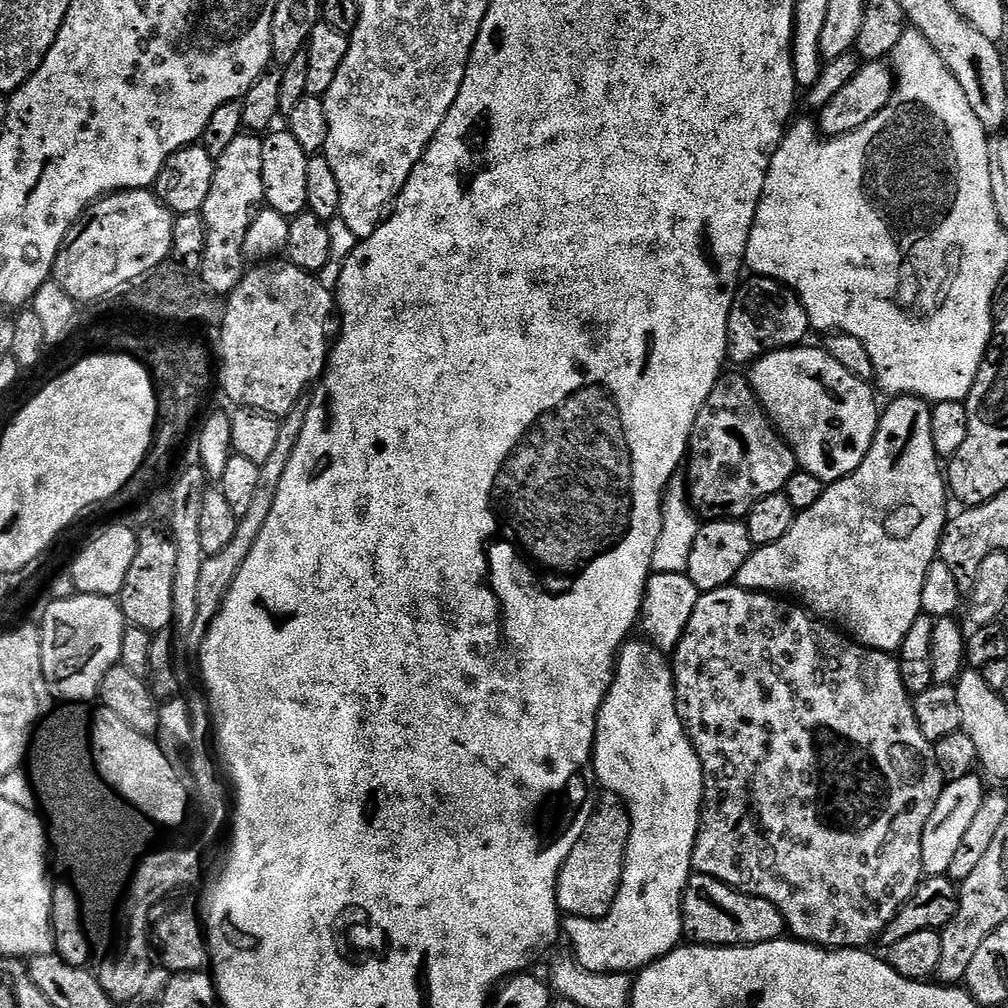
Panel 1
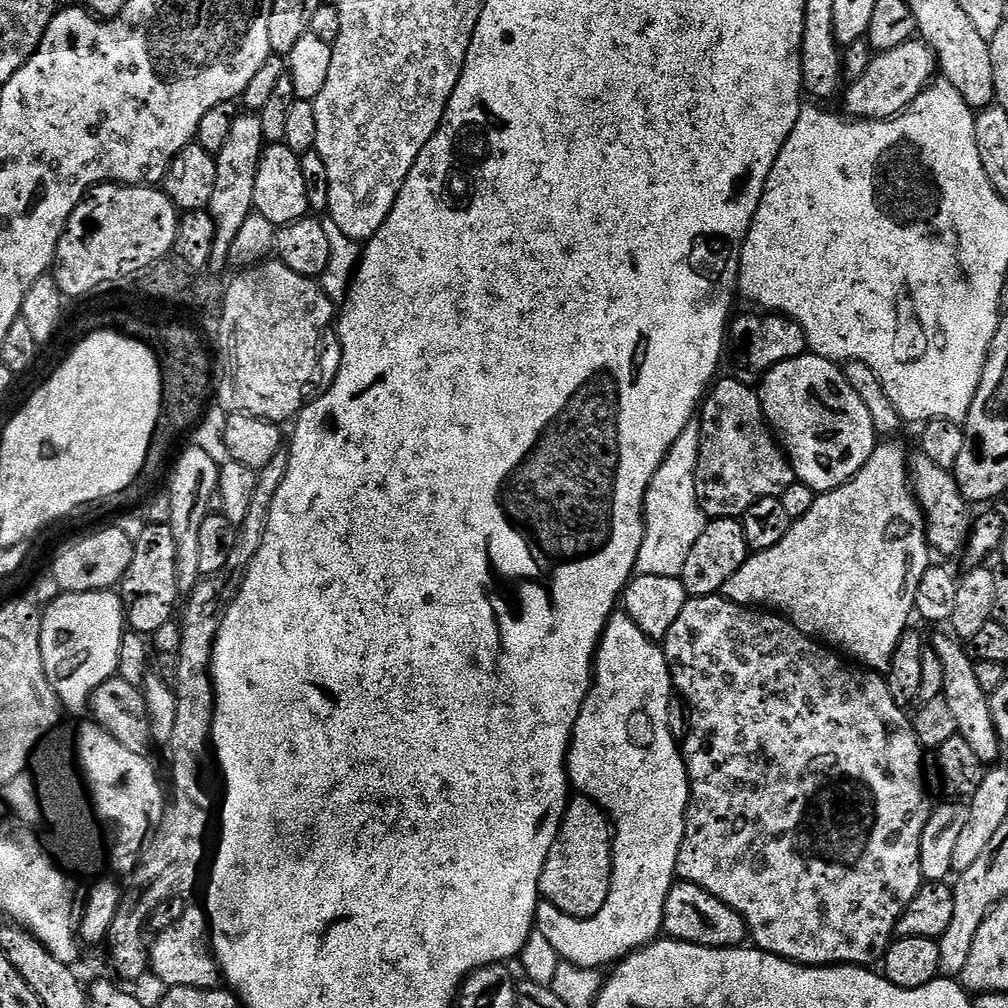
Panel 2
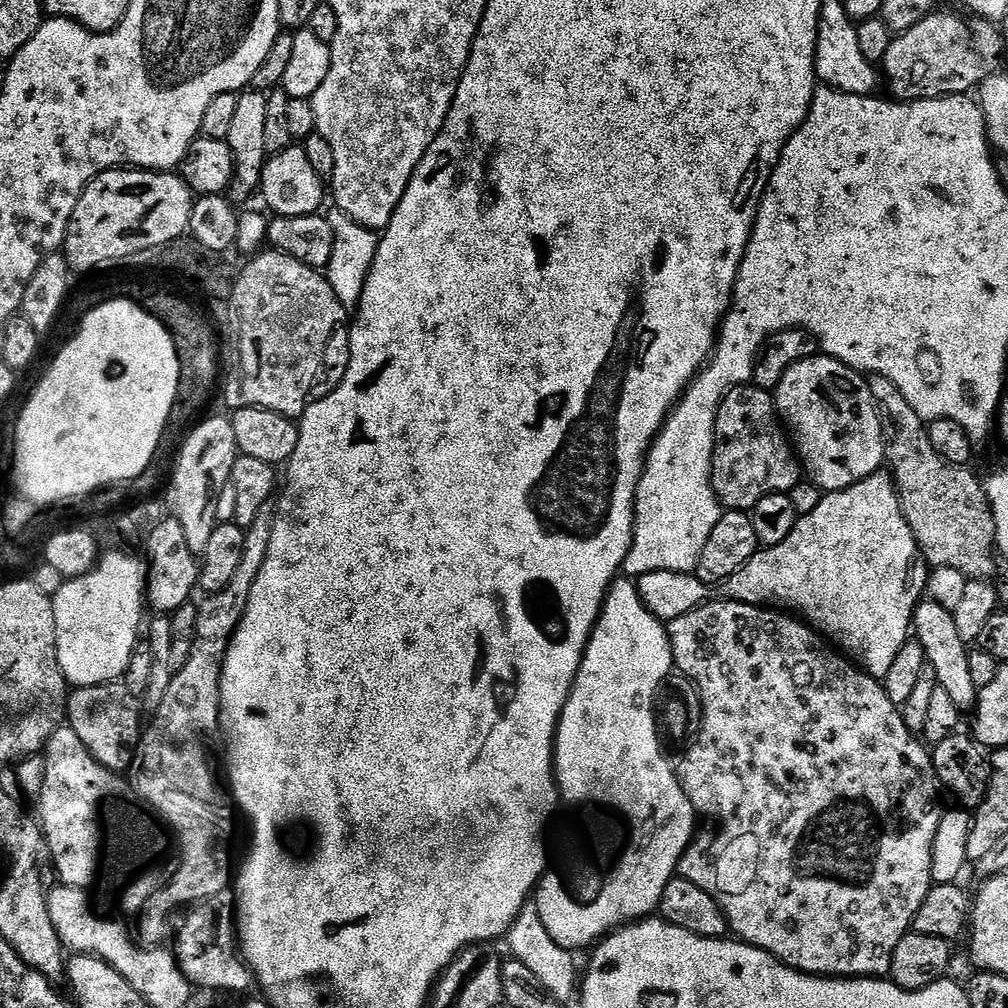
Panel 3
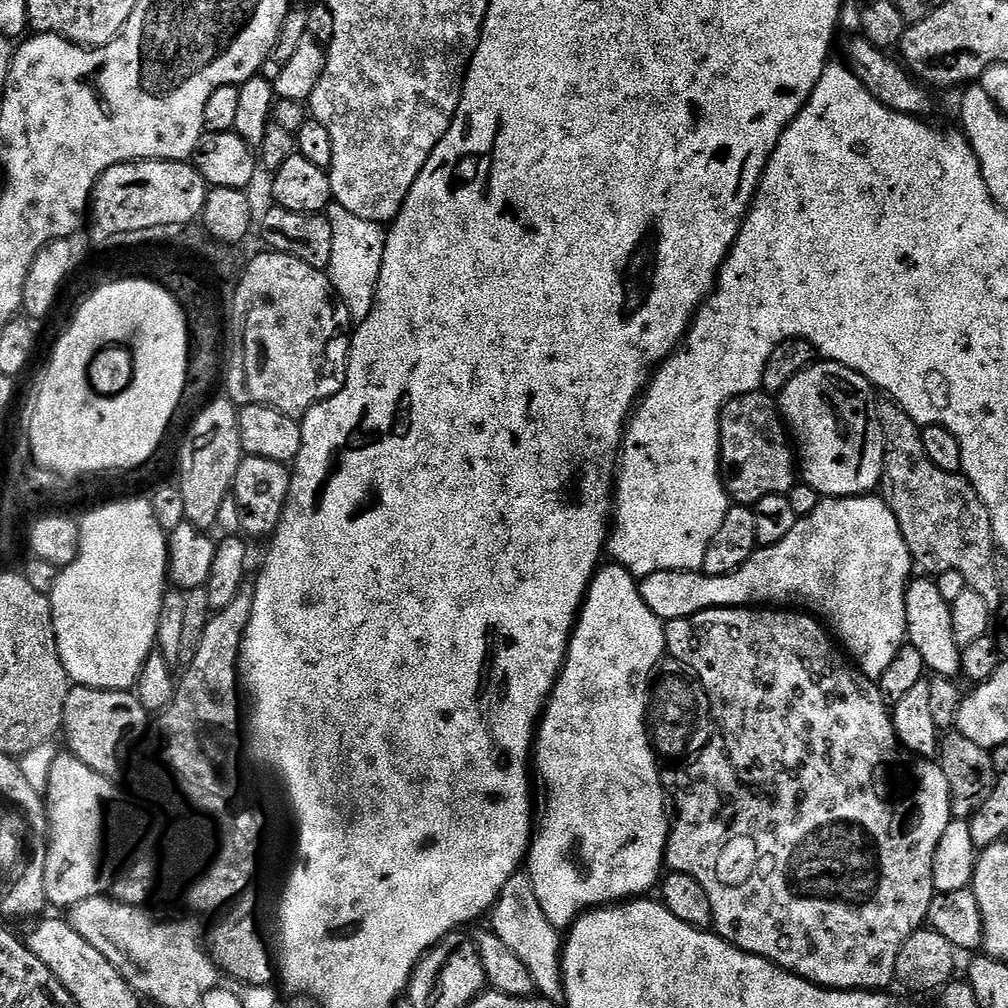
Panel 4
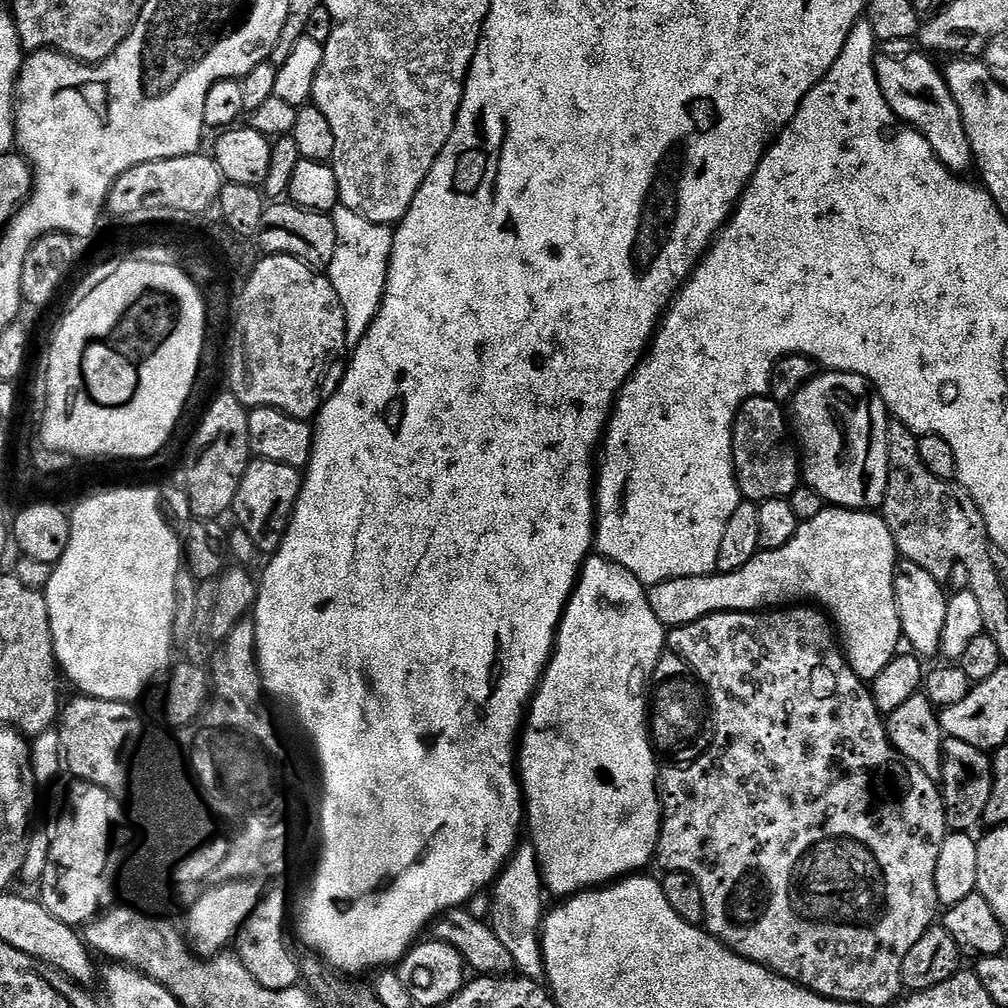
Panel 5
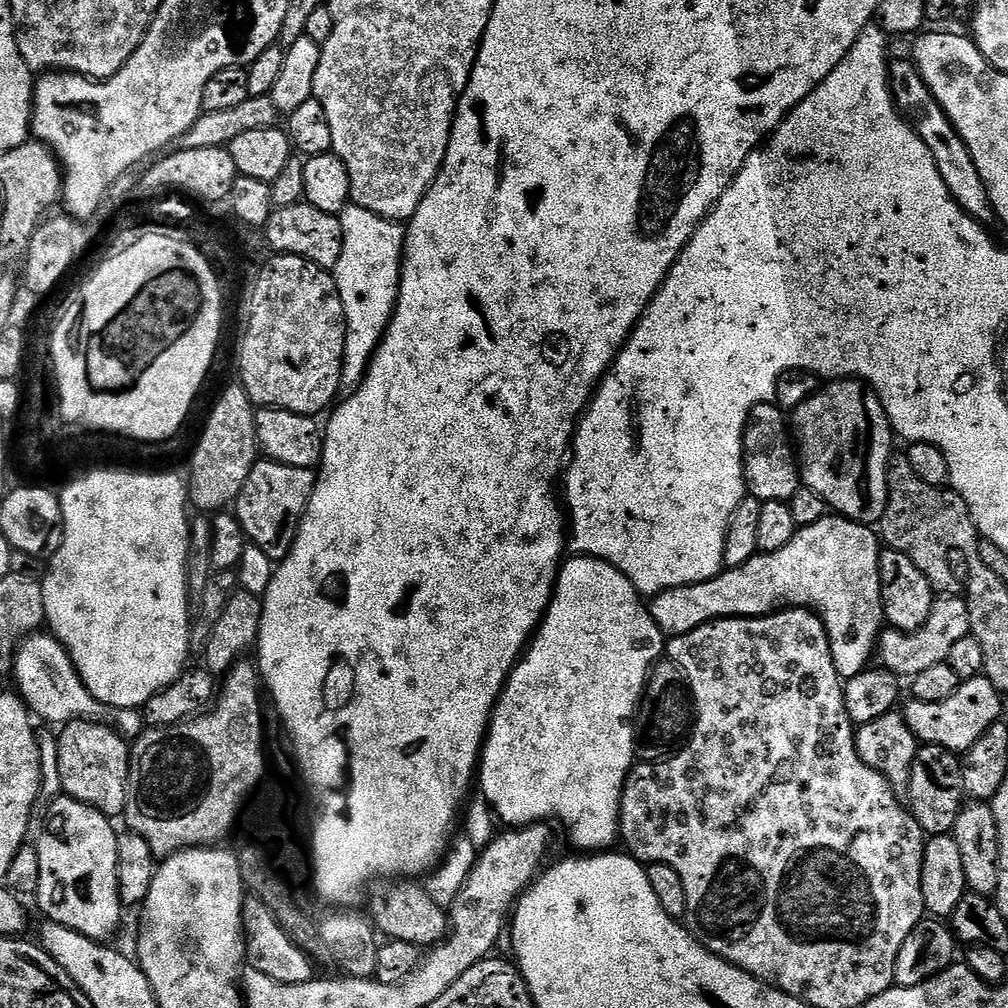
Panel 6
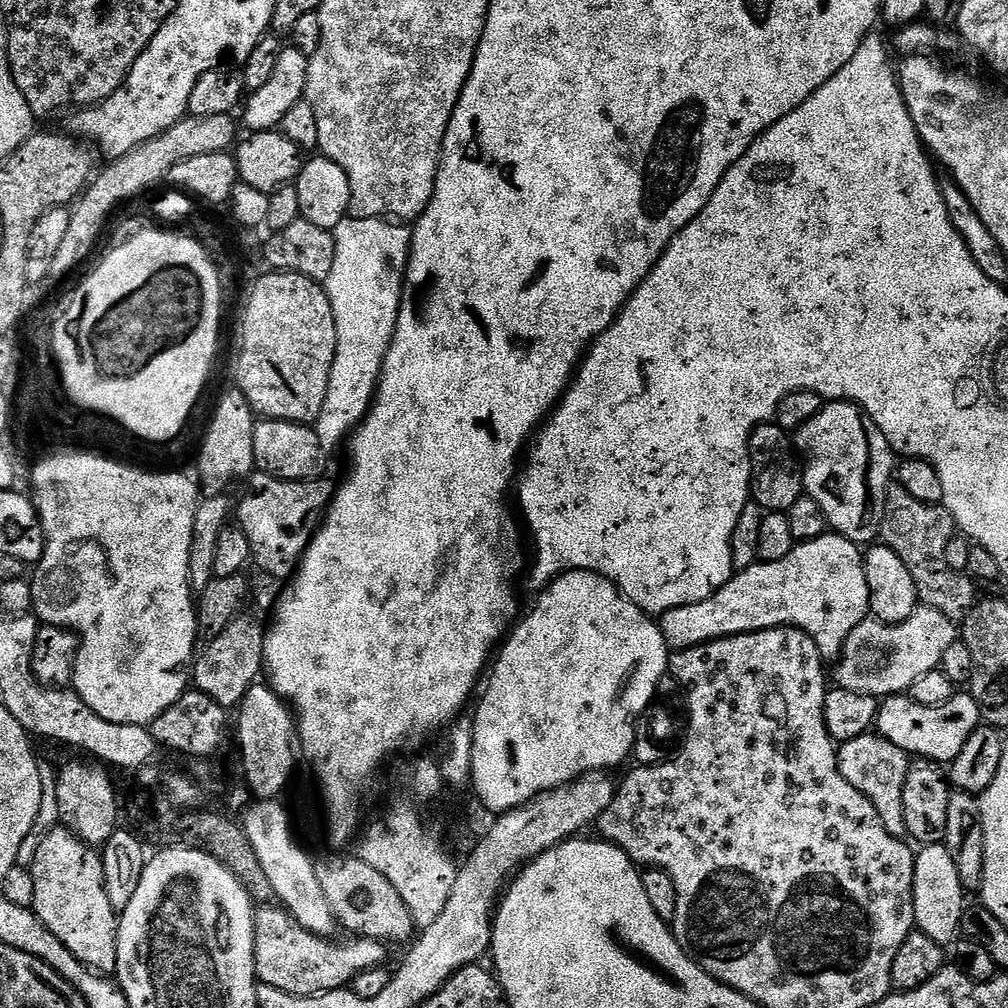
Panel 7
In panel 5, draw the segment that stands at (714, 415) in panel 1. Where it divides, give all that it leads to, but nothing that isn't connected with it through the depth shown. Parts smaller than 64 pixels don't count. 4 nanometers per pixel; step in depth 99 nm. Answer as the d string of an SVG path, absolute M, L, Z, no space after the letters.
M771 395L751 396L742 407L736 411L736 424L732 428L732 461L736 467L736 480L740 484L740 495L745 501L759 502L762 500L779 500L781 498L791 498L794 490L802 484L802 460L799 455L788 456L788 432L790 436L790 420L782 409L781 401L772 399Z

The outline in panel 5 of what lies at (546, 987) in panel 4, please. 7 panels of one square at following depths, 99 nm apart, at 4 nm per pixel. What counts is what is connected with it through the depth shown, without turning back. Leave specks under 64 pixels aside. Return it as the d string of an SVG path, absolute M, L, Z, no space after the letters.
M530 840L521 841L500 875L496 878L492 896L492 914L488 917L490 926L498 934L498 940L511 954L515 967L529 979L537 982L545 979L544 956L540 948L540 932L544 909L542 910L543 881L537 862L536 848Z

